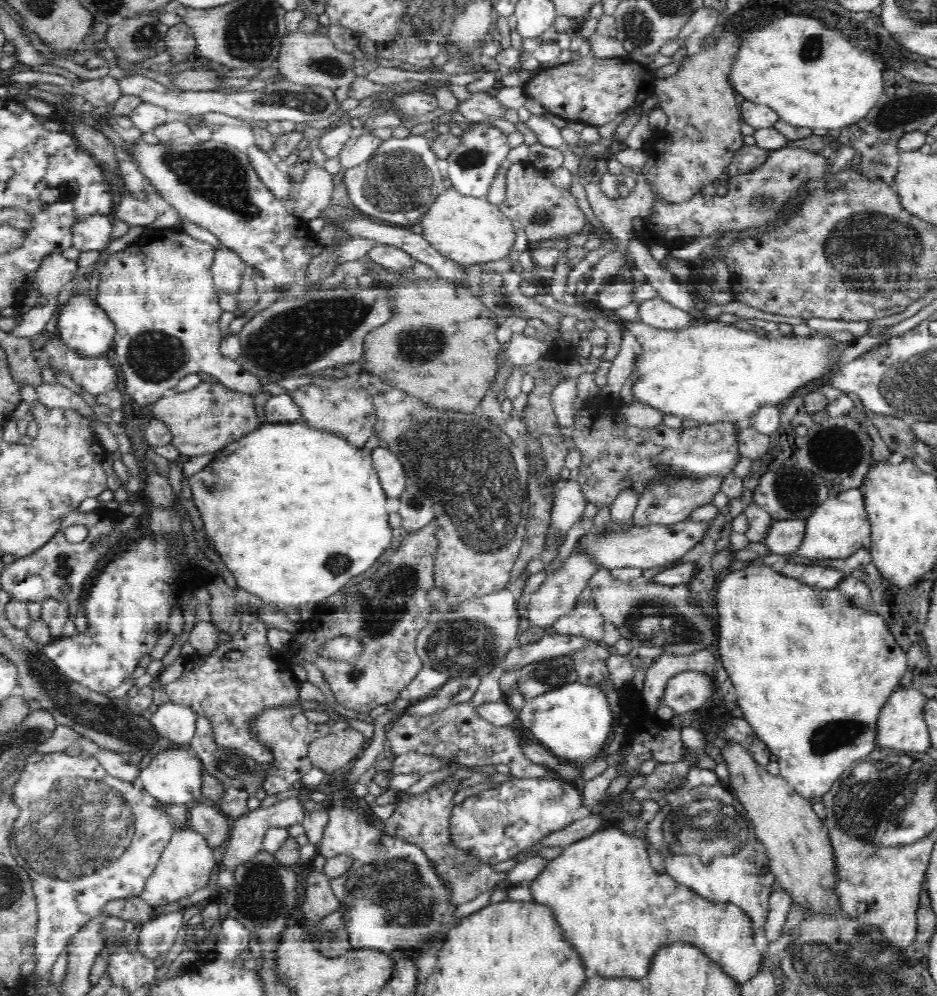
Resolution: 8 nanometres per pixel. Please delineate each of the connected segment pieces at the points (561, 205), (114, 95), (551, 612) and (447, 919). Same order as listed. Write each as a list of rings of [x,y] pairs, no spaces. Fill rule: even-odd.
[[[518,162],[508,167],[505,186],[505,199],[499,210],[515,223],[516,230],[524,228],[530,249],[544,240],[581,234],[588,223],[570,188],[552,184],[546,177],[546,171],[538,170],[527,162]]]
[[[110,75],[82,81],[68,88],[72,95],[83,96],[86,103],[95,107],[107,106],[120,97],[119,80]]]
[[[574,552],[562,570],[558,570],[554,576],[548,578],[540,585],[538,592],[530,596],[527,603],[525,603],[528,612],[527,618],[530,626],[538,626],[538,628],[545,629],[554,624],[560,616],[568,614],[570,610],[576,605],[576,600],[580,593],[586,588],[590,577],[602,568],[601,564],[590,560],[583,552]]]
[[[339,802],[338,804],[333,804],[328,810],[328,815],[328,824],[322,834],[322,842],[318,848],[320,857],[324,857],[327,860],[328,858],[334,858],[334,856],[344,854],[351,858],[351,867],[347,872],[330,879],[331,889],[334,891],[335,897],[340,903],[340,906],[334,910],[333,913],[326,915],[322,920],[324,924],[329,924],[328,929],[330,931],[340,929],[341,927],[345,928],[346,931],[348,931],[348,943],[352,949],[367,947],[374,950],[382,950],[382,952],[390,952],[390,950],[396,950],[396,948],[400,948],[400,946],[402,946],[402,948],[412,948],[412,946],[415,946],[417,951],[419,951],[420,947],[426,942],[442,938],[448,930],[456,926],[458,919],[454,917],[454,912],[456,912],[457,906],[449,904],[449,893],[447,892],[447,888],[445,888],[444,884],[441,884],[440,877],[437,876],[436,871],[434,871],[434,868],[432,868],[432,865],[428,862],[428,857],[425,856],[424,851],[422,851],[420,847],[405,841],[403,838],[384,834],[384,832],[380,832],[376,826],[370,826],[368,820],[358,813],[357,807],[344,806]]]

